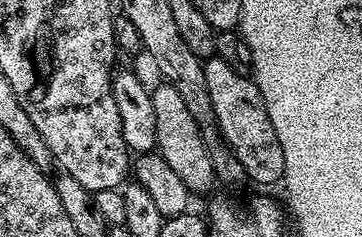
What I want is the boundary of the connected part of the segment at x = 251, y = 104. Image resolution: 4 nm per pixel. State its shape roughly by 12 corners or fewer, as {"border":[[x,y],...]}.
{"border":[[203,62],[224,142],[247,180],[278,183],[284,149],[250,75]]}

